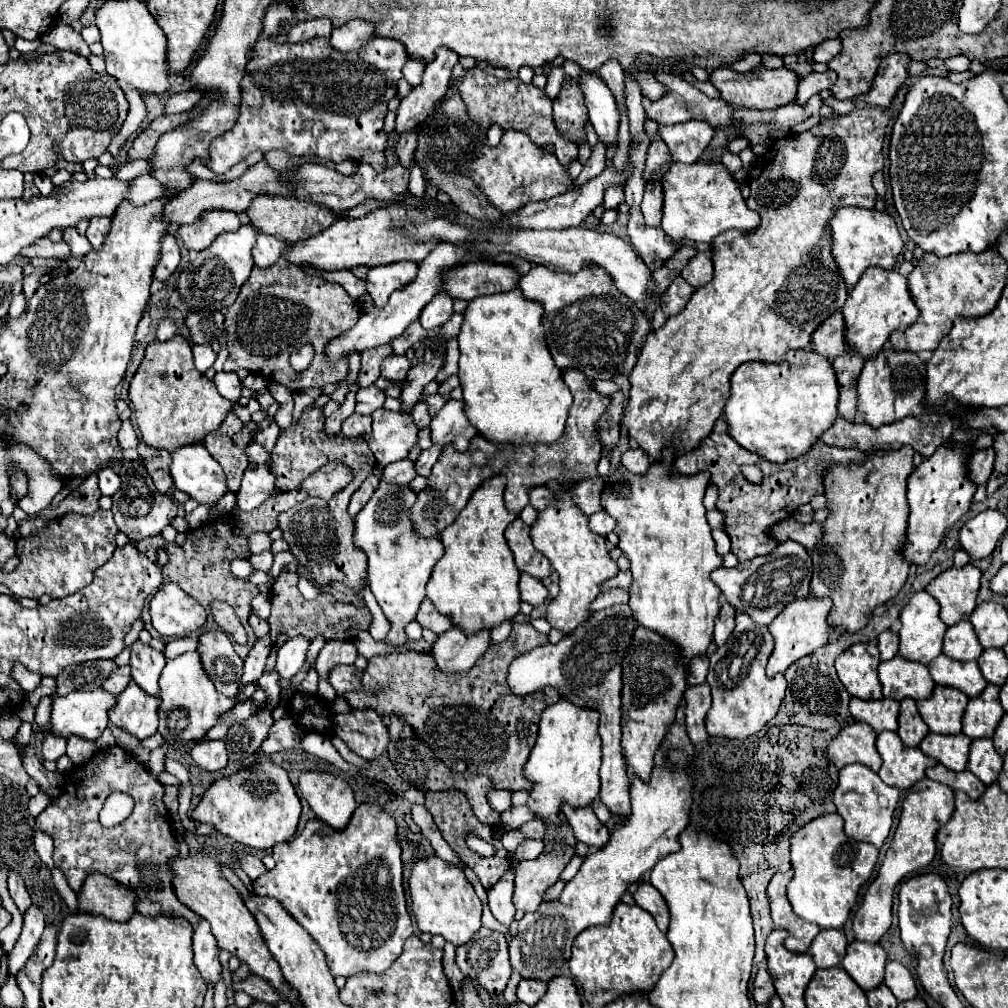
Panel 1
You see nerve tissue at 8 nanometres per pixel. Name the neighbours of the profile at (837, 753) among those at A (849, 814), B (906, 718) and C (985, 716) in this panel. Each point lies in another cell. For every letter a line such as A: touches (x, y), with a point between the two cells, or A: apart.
A: touches (861, 764)
B: apart
C: apart

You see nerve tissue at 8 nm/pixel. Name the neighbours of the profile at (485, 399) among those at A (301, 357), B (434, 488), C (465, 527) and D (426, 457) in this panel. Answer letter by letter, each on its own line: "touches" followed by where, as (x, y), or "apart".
A: apart
B: touches (538, 442)
C: apart
D: apart

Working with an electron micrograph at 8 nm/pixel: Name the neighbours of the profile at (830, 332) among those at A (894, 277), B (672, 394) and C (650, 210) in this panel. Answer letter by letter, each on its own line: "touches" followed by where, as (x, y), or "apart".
A: touches (844, 331)
B: touches (823, 322)
C: apart

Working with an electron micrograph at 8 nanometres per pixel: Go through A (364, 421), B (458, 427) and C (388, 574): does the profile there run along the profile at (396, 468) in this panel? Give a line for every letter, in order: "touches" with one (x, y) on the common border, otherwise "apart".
A: apart
B: apart
C: touches (393, 483)

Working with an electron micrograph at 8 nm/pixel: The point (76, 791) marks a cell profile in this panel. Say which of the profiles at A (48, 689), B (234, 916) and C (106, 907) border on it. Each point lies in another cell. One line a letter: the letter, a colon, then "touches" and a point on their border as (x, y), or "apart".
A: apart
B: touches (188, 906)
C: touches (113, 880)

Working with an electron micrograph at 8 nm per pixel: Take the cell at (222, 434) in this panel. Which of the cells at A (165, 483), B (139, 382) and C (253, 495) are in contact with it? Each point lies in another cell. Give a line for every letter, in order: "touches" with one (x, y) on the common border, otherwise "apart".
A: apart
B: touches (216, 428)
C: touches (241, 478)

